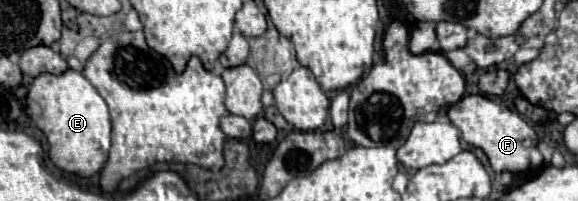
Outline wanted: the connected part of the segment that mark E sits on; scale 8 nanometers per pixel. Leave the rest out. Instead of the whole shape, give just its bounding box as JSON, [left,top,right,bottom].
[27,69,111,177]

